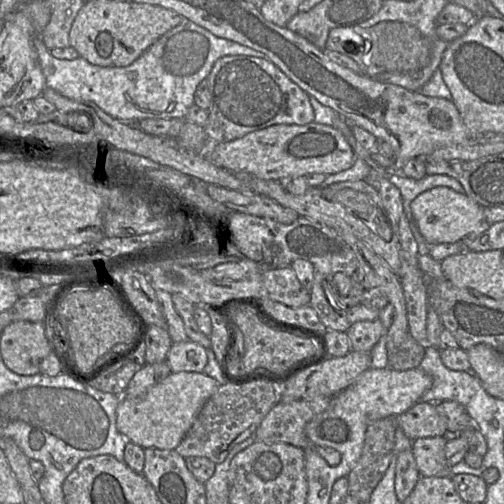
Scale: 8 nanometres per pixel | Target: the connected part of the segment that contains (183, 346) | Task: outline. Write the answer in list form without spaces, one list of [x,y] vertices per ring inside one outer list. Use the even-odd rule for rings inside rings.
[[[190,340],[173,343],[166,362],[171,372],[203,372],[207,365],[206,349]]]

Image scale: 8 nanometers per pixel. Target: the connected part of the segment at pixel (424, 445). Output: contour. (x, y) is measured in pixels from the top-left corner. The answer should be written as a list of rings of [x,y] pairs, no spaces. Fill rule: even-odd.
[[[444,436],[424,437],[413,440],[412,452],[417,469],[424,477],[451,477],[445,457],[447,439]]]

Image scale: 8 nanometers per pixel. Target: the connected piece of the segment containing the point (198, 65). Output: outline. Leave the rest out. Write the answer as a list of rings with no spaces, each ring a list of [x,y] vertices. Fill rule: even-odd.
[[[183,19],[178,26],[158,38],[132,64],[126,67],[97,66],[90,64],[82,57],[74,60],[57,59],[50,54],[40,35],[35,37],[35,50],[45,77],[46,88],[51,88],[62,96],[78,102],[92,101],[111,117],[124,122],[139,122],[146,118],[185,120],[189,108],[194,105],[197,86],[201,81],[207,79],[218,59],[235,55],[267,58],[265,54],[257,50],[217,37],[188,19]]]

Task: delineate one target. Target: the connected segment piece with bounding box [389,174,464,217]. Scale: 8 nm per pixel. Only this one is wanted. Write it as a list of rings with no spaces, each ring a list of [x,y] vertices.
[[[426,174],[421,180],[414,180],[400,175],[390,175],[389,180],[392,184],[399,188],[403,200],[404,211],[410,217],[411,202],[420,194],[432,188],[445,186],[452,190],[463,193],[463,187],[456,179],[443,174]]]

